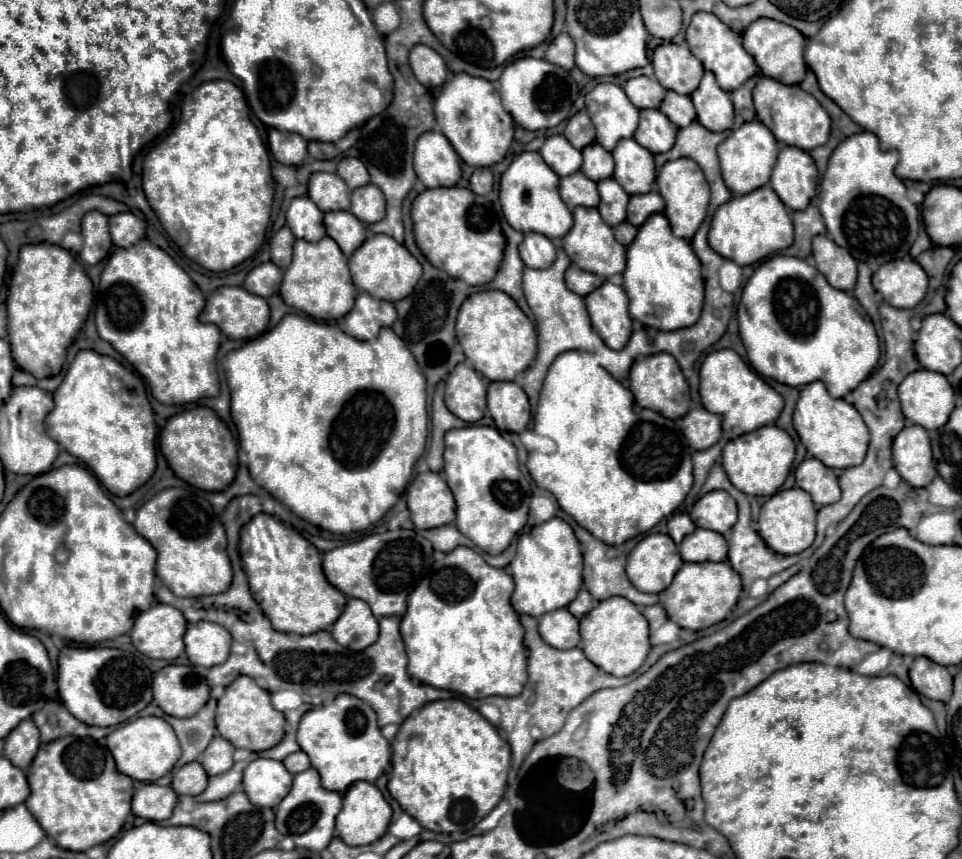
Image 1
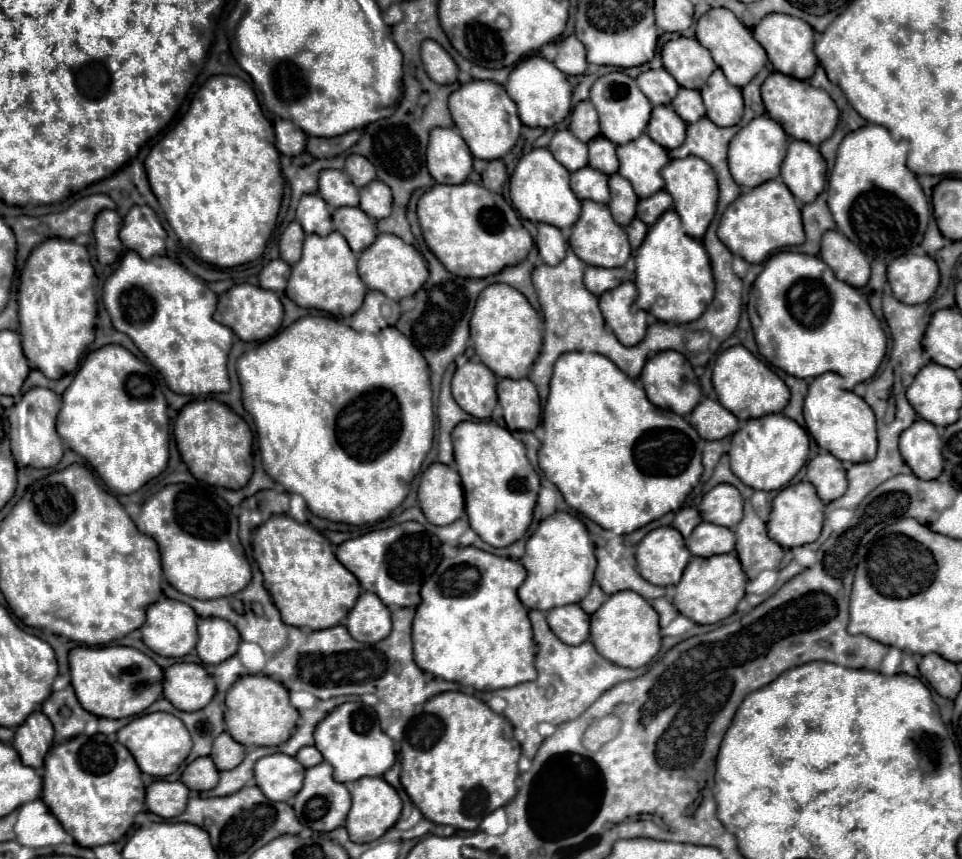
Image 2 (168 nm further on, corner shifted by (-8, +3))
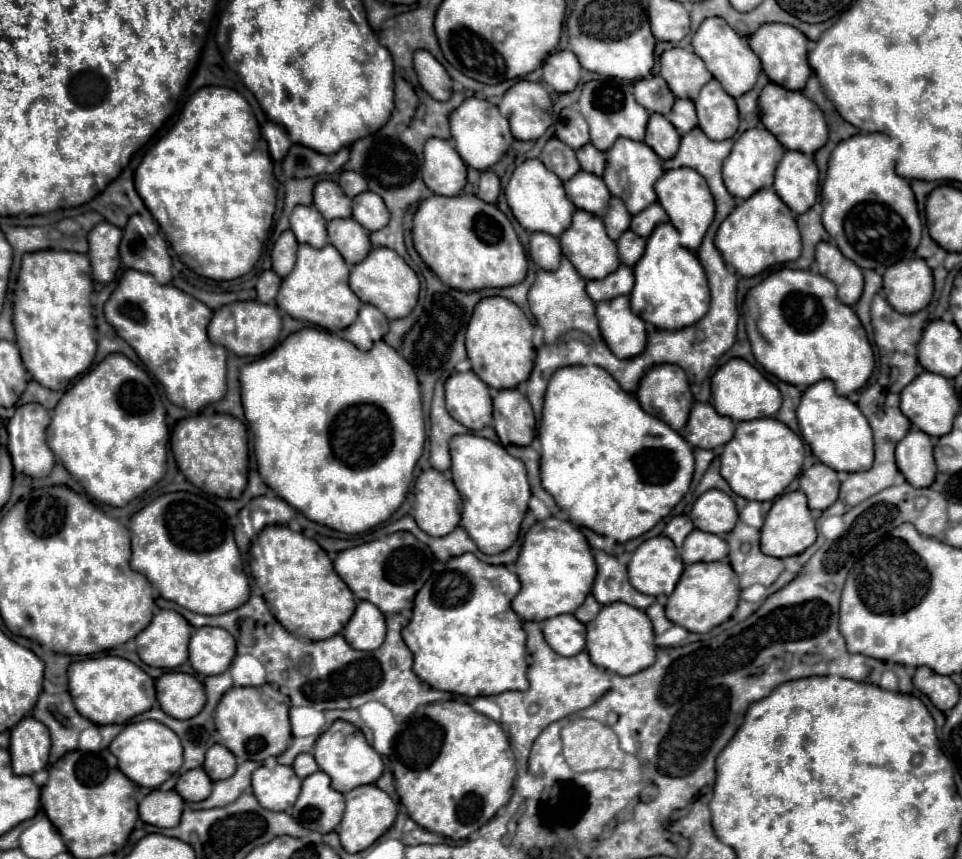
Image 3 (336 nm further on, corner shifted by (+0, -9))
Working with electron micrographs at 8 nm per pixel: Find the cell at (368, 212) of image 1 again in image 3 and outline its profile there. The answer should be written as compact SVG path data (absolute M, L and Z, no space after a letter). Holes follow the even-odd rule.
M364 191L358 197L354 197L352 209L354 209L354 219L368 231L382 229L390 219L390 211L386 209L382 197L378 197L372 191Z

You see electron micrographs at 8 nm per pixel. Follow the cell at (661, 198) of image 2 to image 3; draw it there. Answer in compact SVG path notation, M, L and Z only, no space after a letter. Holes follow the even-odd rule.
M654 203L654 205L646 207L642 213L638 213L638 215L632 217L630 229L634 233L638 233L640 237L650 237L650 233L654 231L654 227L660 225L660 223L666 223L666 221L668 221L666 211L662 209L662 205Z

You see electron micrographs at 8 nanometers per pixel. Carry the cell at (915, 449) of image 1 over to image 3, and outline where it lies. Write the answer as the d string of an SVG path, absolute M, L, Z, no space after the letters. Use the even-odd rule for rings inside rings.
M912 429L896 445L896 463L906 481L914 487L930 487L936 477L936 463L932 455L930 435Z

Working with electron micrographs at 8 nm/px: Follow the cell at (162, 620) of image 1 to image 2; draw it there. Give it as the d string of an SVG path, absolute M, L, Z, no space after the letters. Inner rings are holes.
M174 599L158 601L158 603L150 605L148 611L146 611L146 623L140 627L142 641L158 655L184 657L196 647L196 641L198 641L196 619L198 619L198 615L186 603L180 603L180 601L174 601Z

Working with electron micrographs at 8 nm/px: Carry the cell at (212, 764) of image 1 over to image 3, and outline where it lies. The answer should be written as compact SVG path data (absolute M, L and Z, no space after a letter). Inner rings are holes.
M212 745L206 751L206 761L204 761L204 771L212 781L228 779L234 775L236 769L236 757L224 747L224 745Z

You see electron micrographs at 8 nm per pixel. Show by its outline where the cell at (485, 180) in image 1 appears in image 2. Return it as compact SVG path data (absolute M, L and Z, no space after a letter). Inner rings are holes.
M490 161L486 171L482 173L482 185L486 185L486 189L490 189L492 193L500 193L506 179L508 179L508 173L502 161Z

